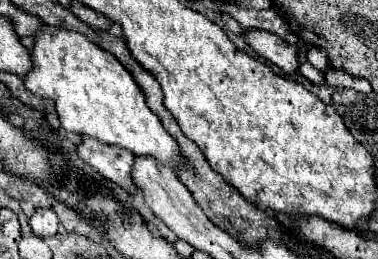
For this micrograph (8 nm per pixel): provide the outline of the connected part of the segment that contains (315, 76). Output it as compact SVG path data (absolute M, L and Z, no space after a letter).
M298 49L298 59L300 59L298 73L300 73L300 75L304 75L306 79L310 79L312 83L322 83L322 81L324 81L324 73L322 73L322 71L318 71L316 67L312 67L312 65L310 65L310 61L308 61L306 53L308 53L306 49Z

